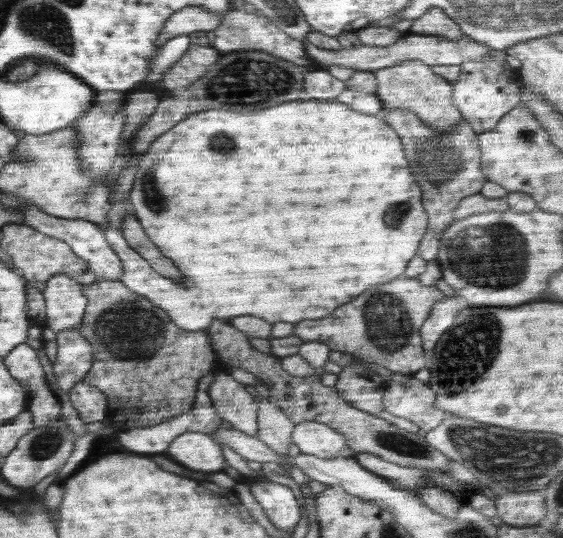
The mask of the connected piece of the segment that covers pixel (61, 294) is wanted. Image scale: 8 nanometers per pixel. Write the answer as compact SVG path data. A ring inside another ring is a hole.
M54 275L46 281L43 291L48 329L54 332L77 327L88 309L84 287L68 275Z

